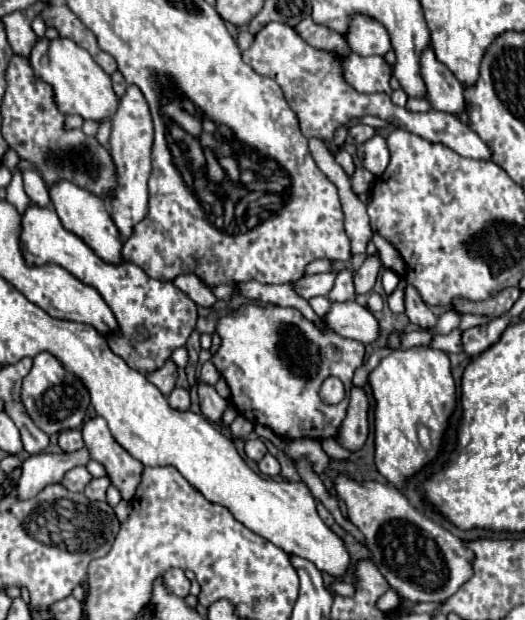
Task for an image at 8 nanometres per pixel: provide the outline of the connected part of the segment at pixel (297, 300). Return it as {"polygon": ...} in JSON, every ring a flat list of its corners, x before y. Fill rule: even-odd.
{"polygon":[[248,281,248,283,240,283,236,285,238,293,244,295,250,301,258,301,258,303,274,303,274,305,284,305,284,307,294,307,298,309,306,319,314,321,318,327,324,327,320,321,320,317,312,311,308,299,298,297,294,283,282,283,282,285,264,285,258,281]]}

